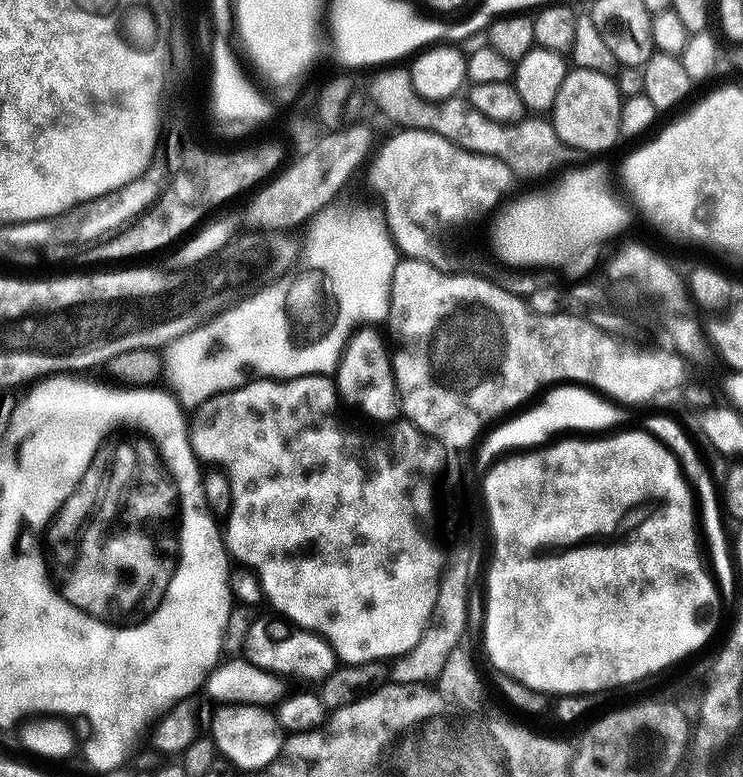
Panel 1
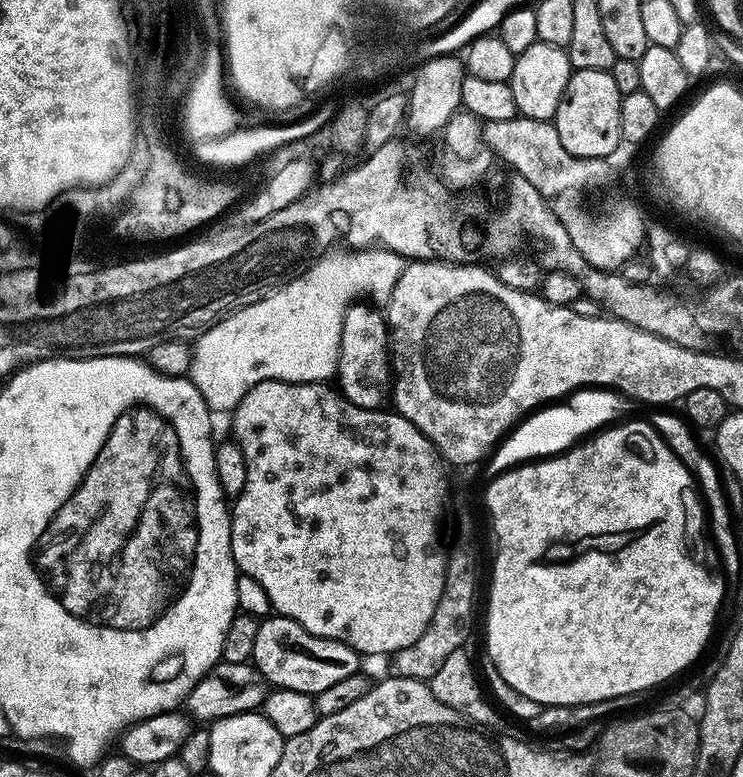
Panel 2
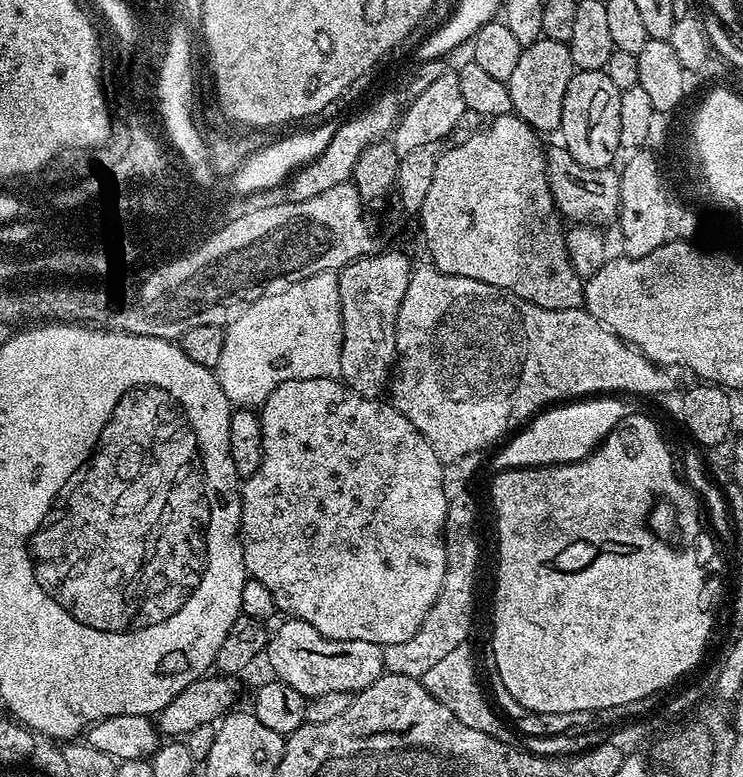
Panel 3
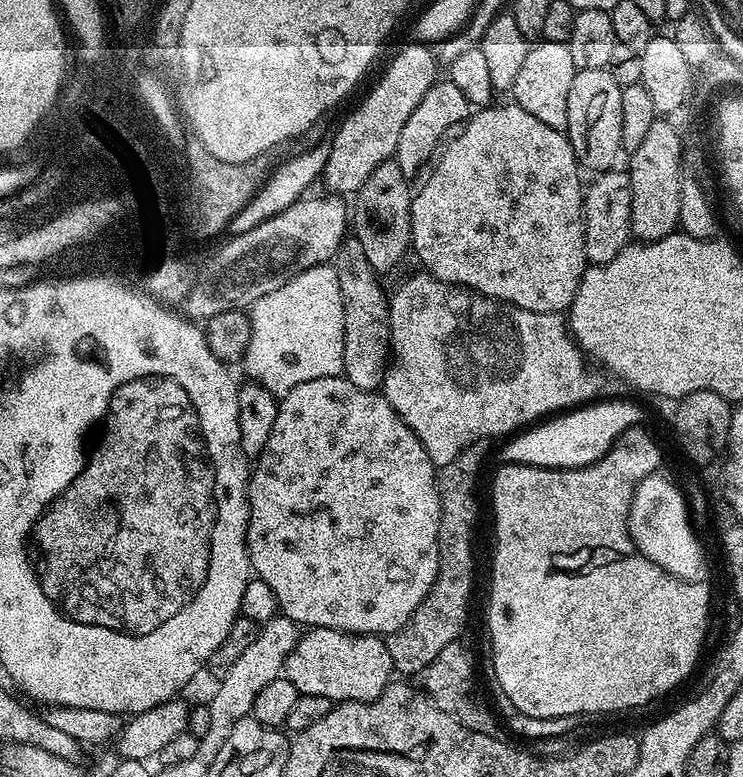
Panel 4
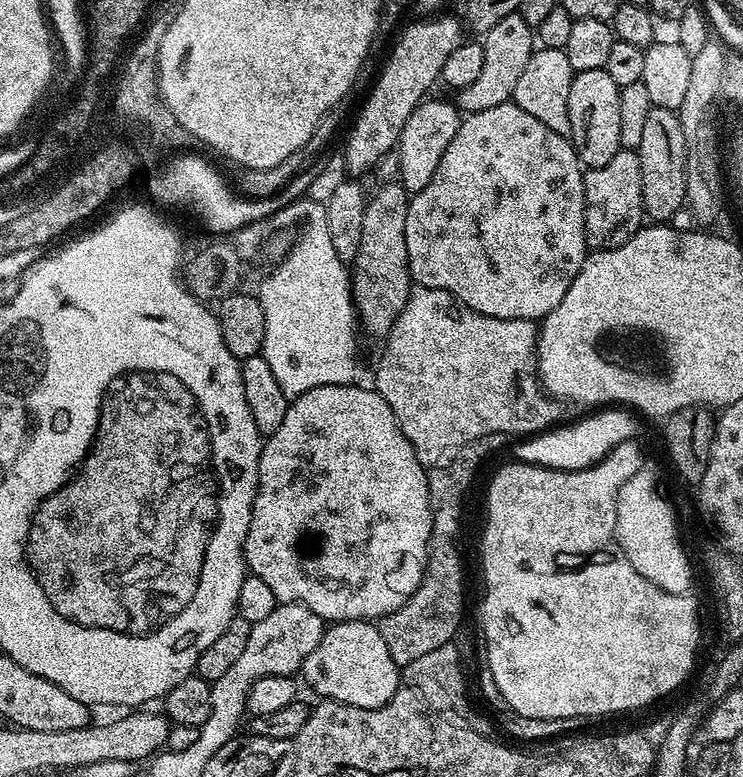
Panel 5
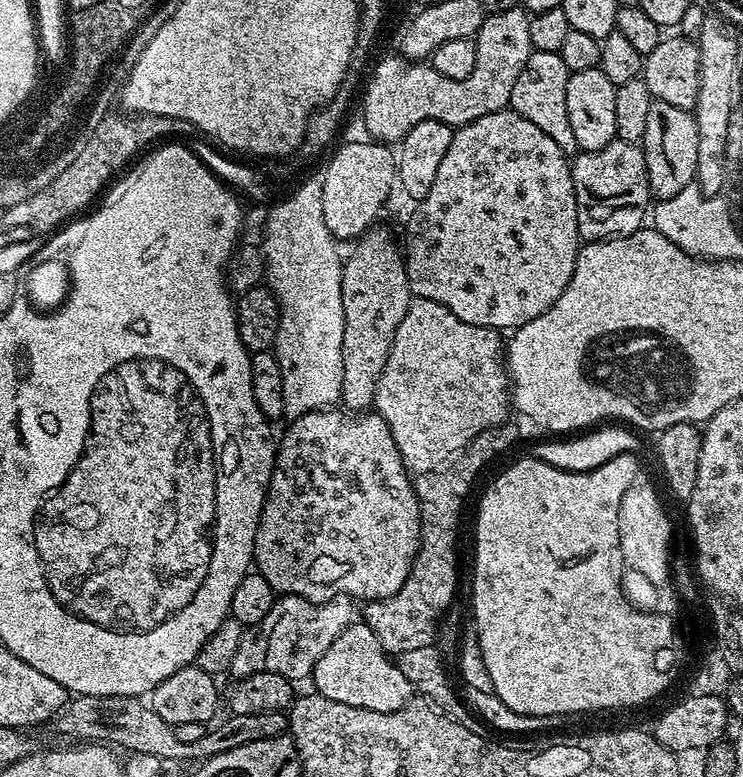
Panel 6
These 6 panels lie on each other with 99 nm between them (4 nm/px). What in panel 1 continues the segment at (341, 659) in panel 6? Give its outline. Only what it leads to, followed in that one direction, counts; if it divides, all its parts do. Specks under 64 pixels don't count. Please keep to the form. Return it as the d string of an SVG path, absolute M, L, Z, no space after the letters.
M257 615L255 622L250 626L250 634L246 634L243 655L250 663L281 678L293 676L296 680L313 682L322 681L335 671L338 667L338 657L328 641L279 615L271 615Z

